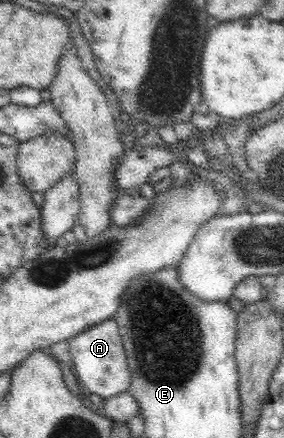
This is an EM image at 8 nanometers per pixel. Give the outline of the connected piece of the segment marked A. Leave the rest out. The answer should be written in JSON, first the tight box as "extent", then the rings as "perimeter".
{"extent":[67,318,131,398],"perimeter":[[[113,318],[95,327],[89,327],[79,335],[69,337],[67,341],[70,346],[69,354],[74,363],[74,373],[87,395],[95,394],[101,398],[108,398],[128,391],[131,376],[126,351],[118,323]]]}

